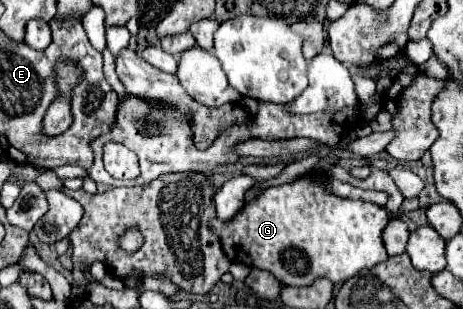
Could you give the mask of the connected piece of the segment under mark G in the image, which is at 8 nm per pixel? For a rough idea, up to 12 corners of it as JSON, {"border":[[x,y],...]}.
{"border":[[310,171],[210,219],[290,287],[386,261],[386,209]]}

